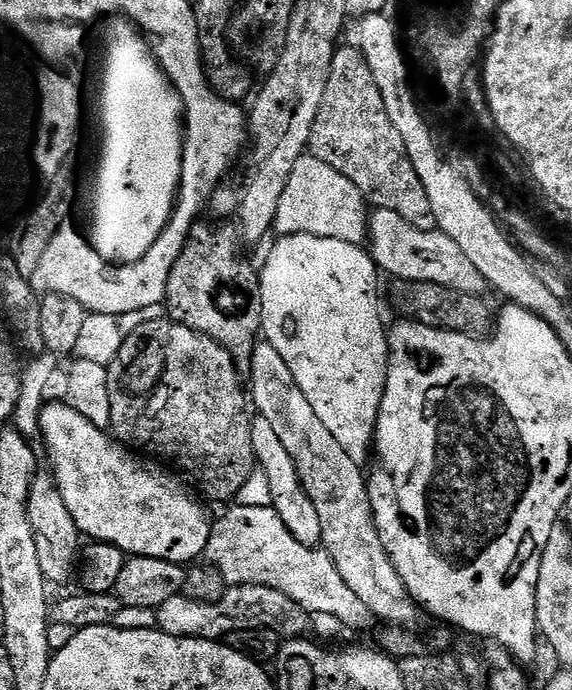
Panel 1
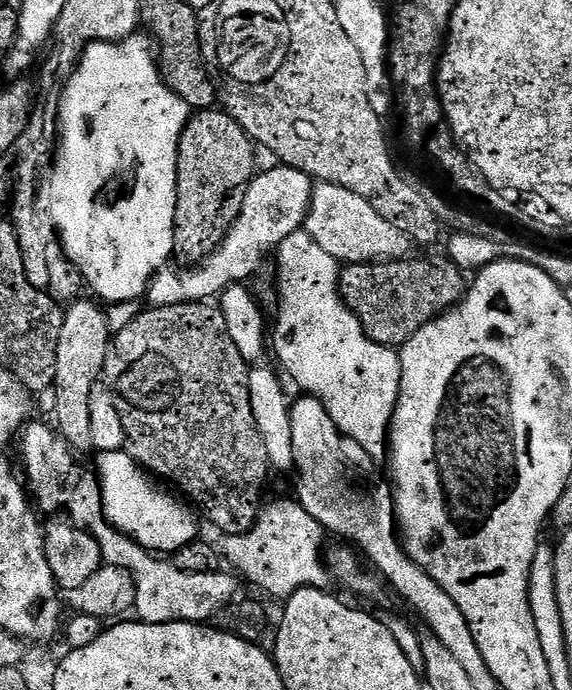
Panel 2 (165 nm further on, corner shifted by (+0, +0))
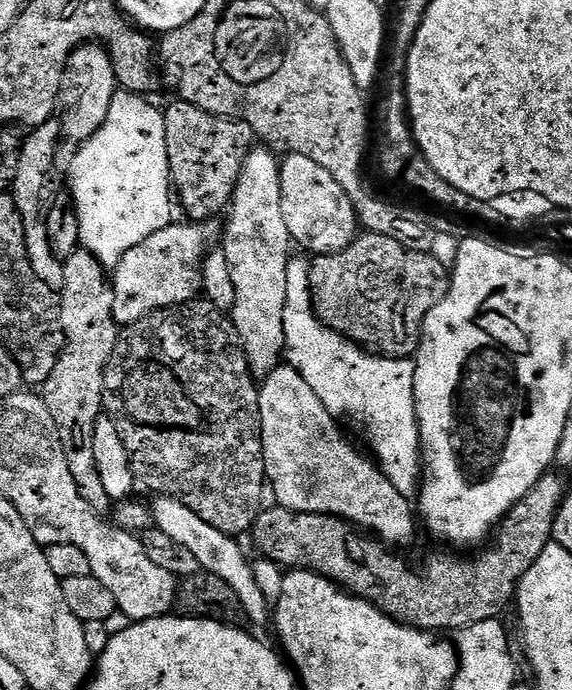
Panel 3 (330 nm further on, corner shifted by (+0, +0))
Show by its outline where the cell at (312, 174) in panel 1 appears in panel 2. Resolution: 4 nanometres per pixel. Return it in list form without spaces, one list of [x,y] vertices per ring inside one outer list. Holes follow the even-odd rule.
[[[275,167],[253,176],[246,190],[246,202],[242,202],[242,210],[234,226],[212,255],[195,267],[180,270],[184,272],[175,272],[172,266],[168,266],[152,277],[146,293],[147,303],[151,307],[208,302],[219,297],[232,284],[248,282],[248,279],[251,281],[260,268],[260,259],[271,248],[279,249],[303,229],[304,221],[308,219],[308,208],[312,204],[314,181],[302,170]]]

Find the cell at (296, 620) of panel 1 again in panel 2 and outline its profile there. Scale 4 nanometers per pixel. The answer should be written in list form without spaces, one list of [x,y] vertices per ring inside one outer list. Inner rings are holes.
[[[29,422],[24,425],[19,437],[20,452],[24,455],[24,468],[28,471],[27,483],[30,485],[31,495],[34,497],[35,503],[40,503],[39,511],[56,512],[61,508],[63,515],[67,517],[71,523],[77,528],[83,528],[84,531],[90,532],[98,542],[98,546],[102,550],[102,558],[104,564],[110,566],[118,566],[126,569],[134,578],[136,583],[136,607],[135,615],[143,623],[146,624],[204,624],[211,621],[215,617],[216,612],[220,608],[225,608],[227,604],[231,604],[237,599],[236,592],[237,577],[231,571],[223,572],[217,570],[214,572],[203,572],[202,574],[186,574],[186,570],[178,570],[171,562],[164,558],[157,558],[153,553],[149,552],[140,544],[134,541],[123,532],[119,532],[116,528],[108,523],[108,519],[104,517],[104,503],[102,502],[102,494],[100,493],[100,482],[95,471],[83,468],[76,459],[77,453],[64,440],[63,436],[56,431],[51,423],[36,424],[37,422]]]

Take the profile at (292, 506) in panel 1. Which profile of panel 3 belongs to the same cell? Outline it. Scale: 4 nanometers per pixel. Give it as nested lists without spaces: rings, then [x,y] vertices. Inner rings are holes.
[[[253,147],[242,166],[238,186],[226,212],[228,225],[225,223],[222,228],[222,251],[226,254],[230,279],[234,284],[234,306],[230,319],[248,359],[248,368],[260,382],[281,367],[286,352],[286,270],[293,255],[294,241],[286,230],[286,218],[282,218],[280,166],[281,161],[273,149]]]

